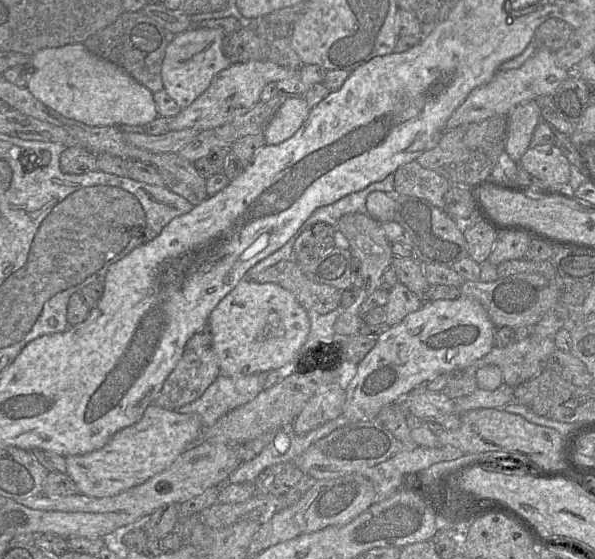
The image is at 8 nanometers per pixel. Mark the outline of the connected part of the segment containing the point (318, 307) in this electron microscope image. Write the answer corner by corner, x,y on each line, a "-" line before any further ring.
282,260
262,271
254,279
259,283
275,283
290,291
306,311
328,314
341,303
342,291
313,282
306,277
294,260

